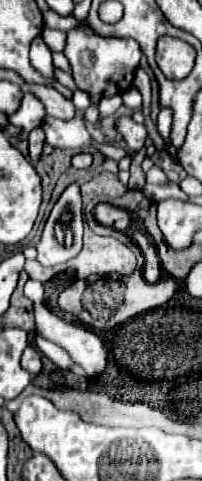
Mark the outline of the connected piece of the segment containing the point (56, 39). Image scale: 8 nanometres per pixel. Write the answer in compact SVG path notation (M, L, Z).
M44 29L44 31L42 31L42 37L44 37L46 45L48 45L52 51L62 51L62 49L64 49L64 43L66 43L66 33L64 33L64 31Z

